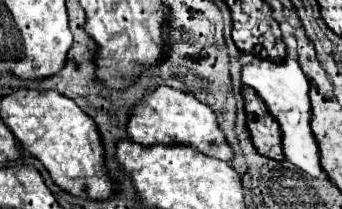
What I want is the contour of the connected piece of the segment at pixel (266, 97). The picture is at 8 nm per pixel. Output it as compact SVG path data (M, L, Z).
M287 49L287 57L279 63L273 61L259 61L259 63L243 63L241 67L241 83L255 89L259 99L267 105L269 113L277 119L281 133L283 133L283 155L287 161L303 169L311 177L321 175L321 163L319 163L319 147L311 133L309 119L311 119L311 103L309 103L309 81L303 75L297 53L293 49Z

